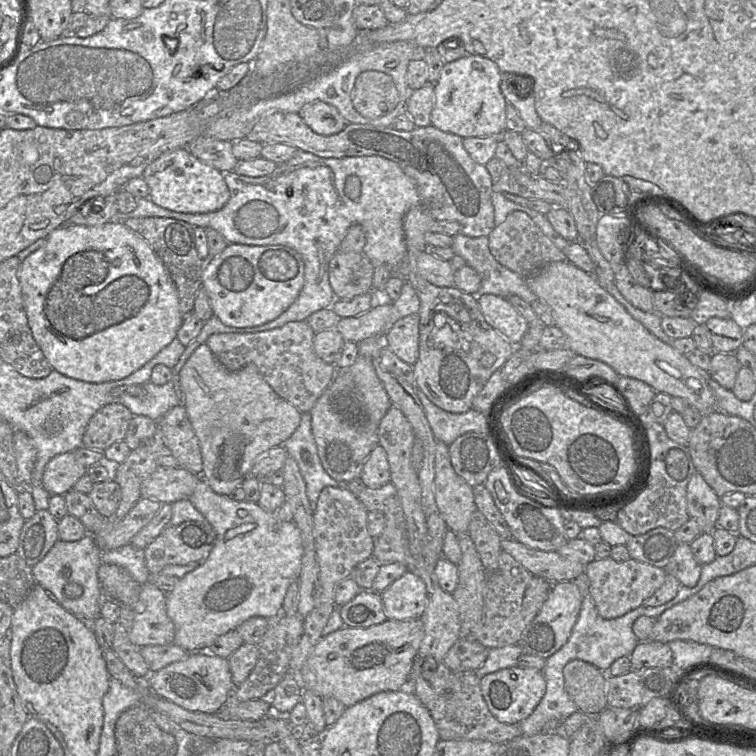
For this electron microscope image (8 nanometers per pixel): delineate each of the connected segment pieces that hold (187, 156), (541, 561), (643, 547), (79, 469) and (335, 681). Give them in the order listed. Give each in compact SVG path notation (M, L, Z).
M188 148L167 152L149 164L142 174L149 187L149 199L171 211L203 214L220 210L230 198L224 174L193 156Z
M513 538L502 539L500 546L502 551L510 554L531 574L542 577L552 584L573 581L585 573L587 564L563 557L557 551L532 549Z
M657 527L643 535L632 536L627 542L632 559L664 568L677 548L674 531Z
M73 452L58 454L46 464L42 485L50 495L65 495L85 474L86 467L77 461Z
M387 619L368 628L343 628L323 636L297 675L302 690L310 690L322 698L333 697L346 708L379 692L403 690L423 638L424 626L421 619L406 621Z

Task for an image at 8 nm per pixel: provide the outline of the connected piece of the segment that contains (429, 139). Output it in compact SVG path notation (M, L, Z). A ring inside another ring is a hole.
M275 112L262 117L246 139L262 144L284 143L322 158L373 155L387 158L396 162L403 172L413 180L420 203L428 209L435 220L456 221L461 226L460 233L469 237L488 236L495 227L494 209L491 200L493 181L485 165L472 160L463 146L463 138L453 133L441 131L432 125L415 127L411 131L400 131L391 126L375 127L370 124L347 123L341 132L323 136L312 131L302 120L299 113Z

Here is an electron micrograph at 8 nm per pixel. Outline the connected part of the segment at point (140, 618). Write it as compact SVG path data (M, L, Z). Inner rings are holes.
M152 583L142 584L134 612L130 641L136 646L173 643L174 625L166 611L166 593Z

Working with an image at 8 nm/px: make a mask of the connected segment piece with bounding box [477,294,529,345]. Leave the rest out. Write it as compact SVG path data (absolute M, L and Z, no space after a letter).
M484 294L477 302L485 321L513 345L519 345L528 329L526 319L505 297Z

